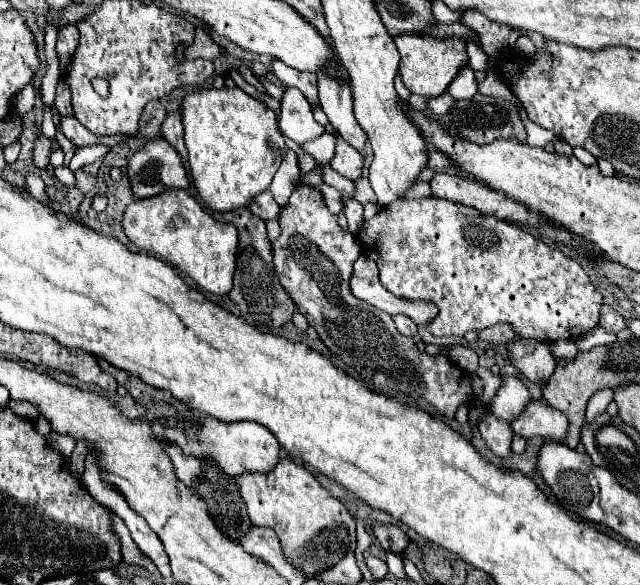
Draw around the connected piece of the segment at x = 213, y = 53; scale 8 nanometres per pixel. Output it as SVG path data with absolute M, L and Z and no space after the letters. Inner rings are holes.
M196 28L194 44L189 46L184 54L188 60L203 58L213 61L222 55L222 47L213 41L208 32Z

